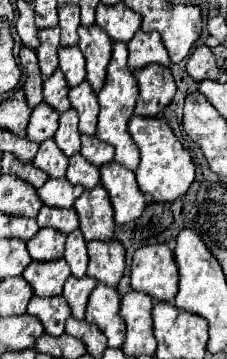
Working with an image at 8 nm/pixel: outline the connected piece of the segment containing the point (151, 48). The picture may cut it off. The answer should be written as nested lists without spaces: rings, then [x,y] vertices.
[[[138,30],[132,40],[128,42],[128,68],[142,68],[144,64],[162,64],[162,66],[170,66],[170,58],[168,52],[158,36],[158,32],[144,32]]]

